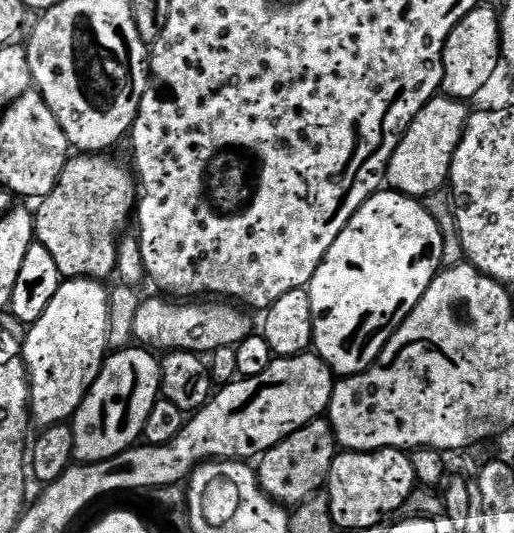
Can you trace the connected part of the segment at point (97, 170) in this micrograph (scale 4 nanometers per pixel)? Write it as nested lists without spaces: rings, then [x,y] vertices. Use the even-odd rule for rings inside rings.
[[[75,155],[68,160],[67,165],[63,169],[61,179],[57,183],[57,187],[53,187],[53,191],[48,197],[42,198],[38,202],[39,210],[34,210],[33,216],[35,219],[35,241],[45,247],[45,251],[49,251],[49,255],[53,255],[53,260],[57,263],[57,271],[60,278],[74,279],[77,277],[89,277],[92,279],[107,279],[107,276],[114,274],[117,269],[117,262],[119,259],[119,246],[117,244],[117,237],[115,239],[115,232],[122,227],[127,221],[127,216],[132,216],[133,210],[137,205],[137,182],[130,172],[127,173],[115,161],[110,161],[110,156],[107,155]]]

